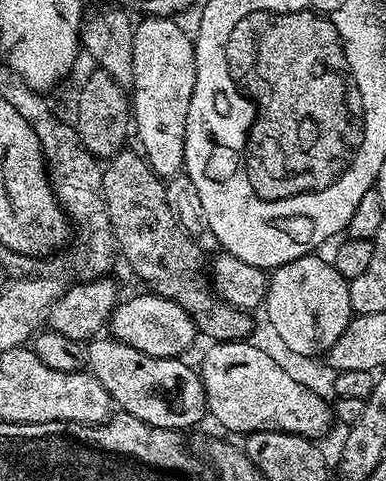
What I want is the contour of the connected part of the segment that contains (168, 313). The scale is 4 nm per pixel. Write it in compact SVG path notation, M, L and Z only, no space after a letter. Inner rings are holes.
M142 291L136 297L120 300L116 304L115 310L111 312L109 322L110 336L121 343L129 343L129 347L137 347L137 351L141 351L145 355L153 355L154 357L179 357L183 352L194 343L197 338L197 330L193 318L183 310L180 305L173 303L169 299L165 299L159 293L150 291Z

